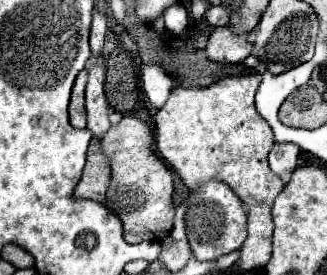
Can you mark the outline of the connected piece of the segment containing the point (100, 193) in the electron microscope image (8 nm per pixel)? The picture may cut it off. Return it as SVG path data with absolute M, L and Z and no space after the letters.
M90 141L88 147L88 157L86 157L86 167L84 173L74 189L76 199L92 199L102 203L106 189L110 183L110 161L102 155L100 141Z

